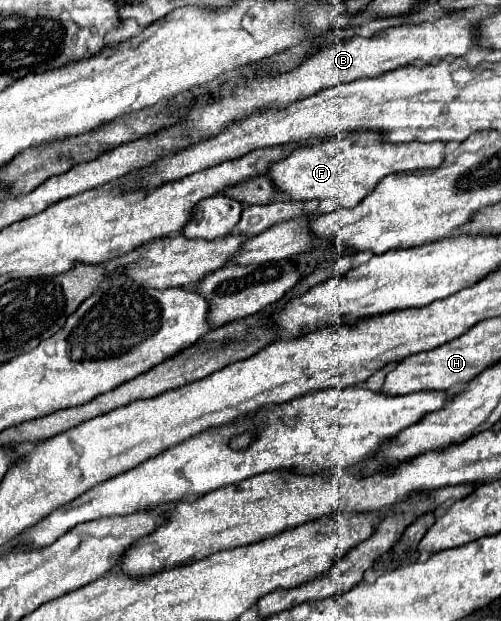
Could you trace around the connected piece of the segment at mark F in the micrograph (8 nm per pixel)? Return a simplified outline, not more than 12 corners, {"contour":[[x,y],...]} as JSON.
{"contour":[[352,132],[270,166],[292,200],[352,208],[394,172],[440,168],[446,142]]}

